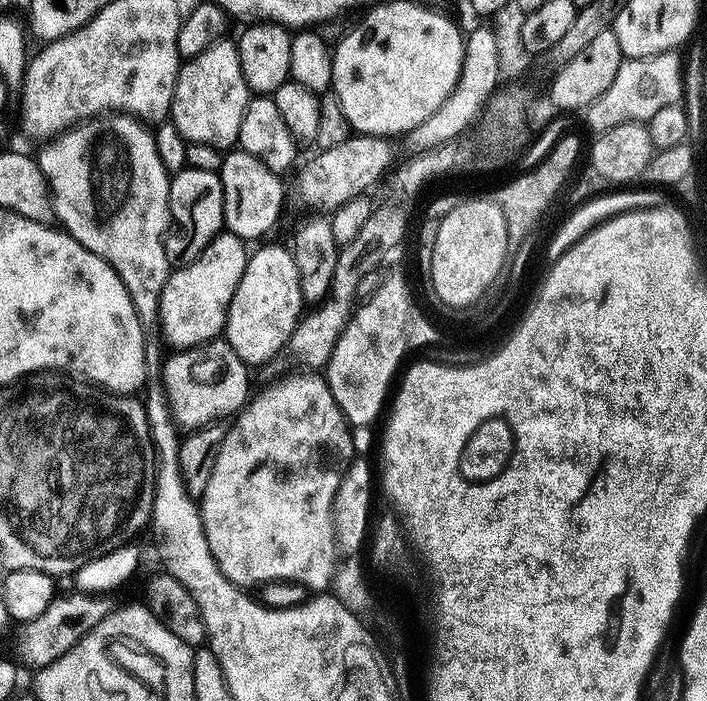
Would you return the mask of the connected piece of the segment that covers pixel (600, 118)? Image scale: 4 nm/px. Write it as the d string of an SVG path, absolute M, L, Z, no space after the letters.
M677 51L663 52L650 59L625 59L618 74L604 91L588 106L586 120L594 134L606 132L629 120L647 122L660 108L679 103L683 99L683 63Z

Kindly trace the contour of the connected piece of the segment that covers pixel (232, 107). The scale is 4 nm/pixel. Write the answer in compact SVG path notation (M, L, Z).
M226 39L213 40L197 56L189 56L181 63L170 109L170 121L185 136L185 141L202 142L221 150L231 149L239 141L242 114L246 114L250 99L235 43Z

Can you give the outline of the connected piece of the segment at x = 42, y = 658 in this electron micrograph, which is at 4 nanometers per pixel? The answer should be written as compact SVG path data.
M72 590L69 596L57 594L53 596L50 606L38 614L38 618L27 621L23 625L24 633L20 636L20 654L28 664L33 664L33 669L45 668L54 662L66 650L70 650L85 636L102 618L106 618L114 607L113 601L108 601L100 594L89 594L79 590Z

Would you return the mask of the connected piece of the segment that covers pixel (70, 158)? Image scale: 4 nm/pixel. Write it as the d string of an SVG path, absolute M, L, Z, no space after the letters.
M125 114L122 118L122 130L112 130L112 136L106 134L106 140L100 140L100 162L90 162L88 164L88 150L86 150L86 160L82 158L82 152L86 148L84 140L90 140L90 130L82 130L80 132L80 125L86 126L86 118L72 124L71 127L65 128L59 134L51 137L41 148L40 156L38 155L38 165L41 175L46 181L47 191L50 193L50 208L60 221L59 227L66 231L77 240L82 246L86 246L86 250L90 250L94 254L98 254L107 264L116 271L118 278L122 278L122 282L126 286L126 290L130 294L130 298L137 306L143 306L151 302L159 301L160 292L164 288L165 281L168 280L168 273L170 271L170 261L166 258L166 250L164 249L164 238L168 231L170 217L168 214L168 185L170 183L170 172L164 169L164 160L160 157L160 152L156 149L156 140L147 132L145 125L141 123L137 117L131 114Z

